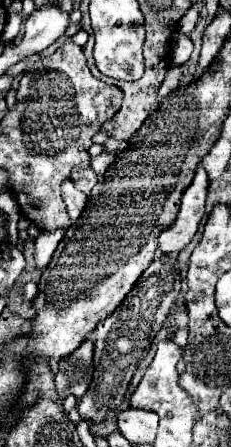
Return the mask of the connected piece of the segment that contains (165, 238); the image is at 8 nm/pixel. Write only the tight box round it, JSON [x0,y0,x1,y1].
[158,164,208,258]

